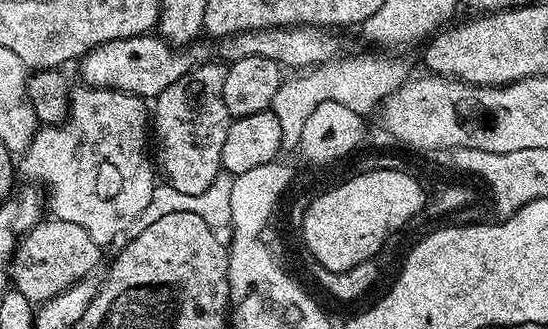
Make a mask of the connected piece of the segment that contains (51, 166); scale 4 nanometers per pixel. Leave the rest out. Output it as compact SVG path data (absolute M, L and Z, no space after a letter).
M84 85L78 88L69 100L68 115L60 123L42 126L37 131L20 156L19 171L29 178L26 180L47 188L47 207L52 218L71 221L71 225L83 225L83 229L91 233L93 241L108 245L116 235L126 234L128 225L143 212L151 199L155 163L150 148L149 151L145 148L145 142L151 139L151 111L146 100L126 91Z

